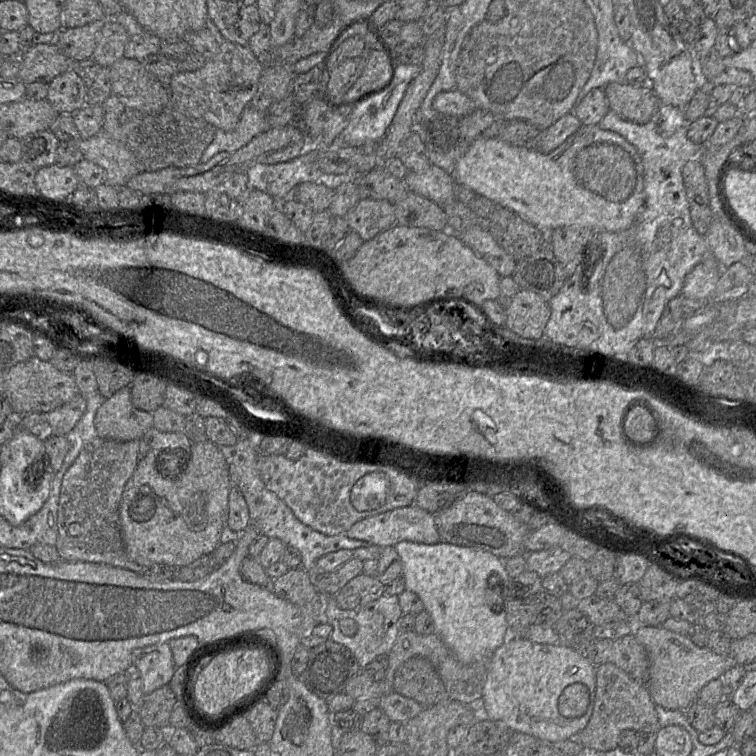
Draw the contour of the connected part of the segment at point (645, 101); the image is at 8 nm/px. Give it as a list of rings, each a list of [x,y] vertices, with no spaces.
[[[609,83],[604,88],[609,109],[621,119],[645,124],[654,119],[661,103],[649,84],[634,87],[628,83]]]

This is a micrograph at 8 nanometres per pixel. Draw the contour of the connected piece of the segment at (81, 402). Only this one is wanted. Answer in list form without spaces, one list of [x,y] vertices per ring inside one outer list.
[[[77,395],[70,402],[49,412],[18,416],[18,426],[41,441],[54,436],[66,436],[78,423],[86,410],[86,397]]]

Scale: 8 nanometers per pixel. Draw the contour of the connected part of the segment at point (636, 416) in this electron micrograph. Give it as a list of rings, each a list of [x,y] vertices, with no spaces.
[[[635,404],[624,418],[624,434],[628,440],[648,443],[658,436],[658,422],[644,404]]]

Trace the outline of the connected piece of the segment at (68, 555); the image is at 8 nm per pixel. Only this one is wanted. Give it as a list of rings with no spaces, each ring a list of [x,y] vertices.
[[[96,437],[88,442],[63,476],[57,514],[55,548],[61,560],[104,563],[124,568],[129,560],[120,526],[120,502],[124,487],[139,462],[139,440],[113,441]]]

